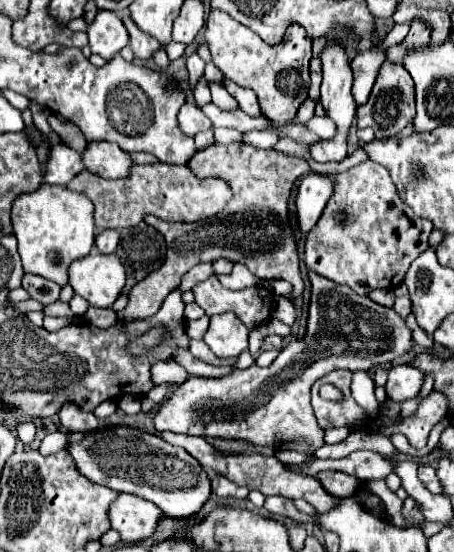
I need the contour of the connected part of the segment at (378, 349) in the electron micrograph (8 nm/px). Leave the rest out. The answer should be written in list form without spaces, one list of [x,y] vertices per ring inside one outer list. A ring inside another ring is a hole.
[[[308,271],[312,291],[310,291],[310,307],[306,321],[306,335],[300,341],[286,343],[274,363],[266,369],[252,365],[248,369],[236,369],[220,379],[206,379],[190,375],[170,399],[164,399],[154,415],[154,427],[158,433],[172,431],[184,435],[200,435],[200,437],[222,437],[222,439],[244,439],[254,445],[268,447],[272,451],[294,449],[312,455],[314,449],[324,445],[324,429],[318,425],[312,405],[310,405],[310,389],[316,379],[324,377],[334,369],[370,369],[374,365],[390,363],[412,349],[412,331],[406,327],[406,321],[390,307],[378,305],[370,297],[354,293],[346,285],[338,285],[314,271]]]

